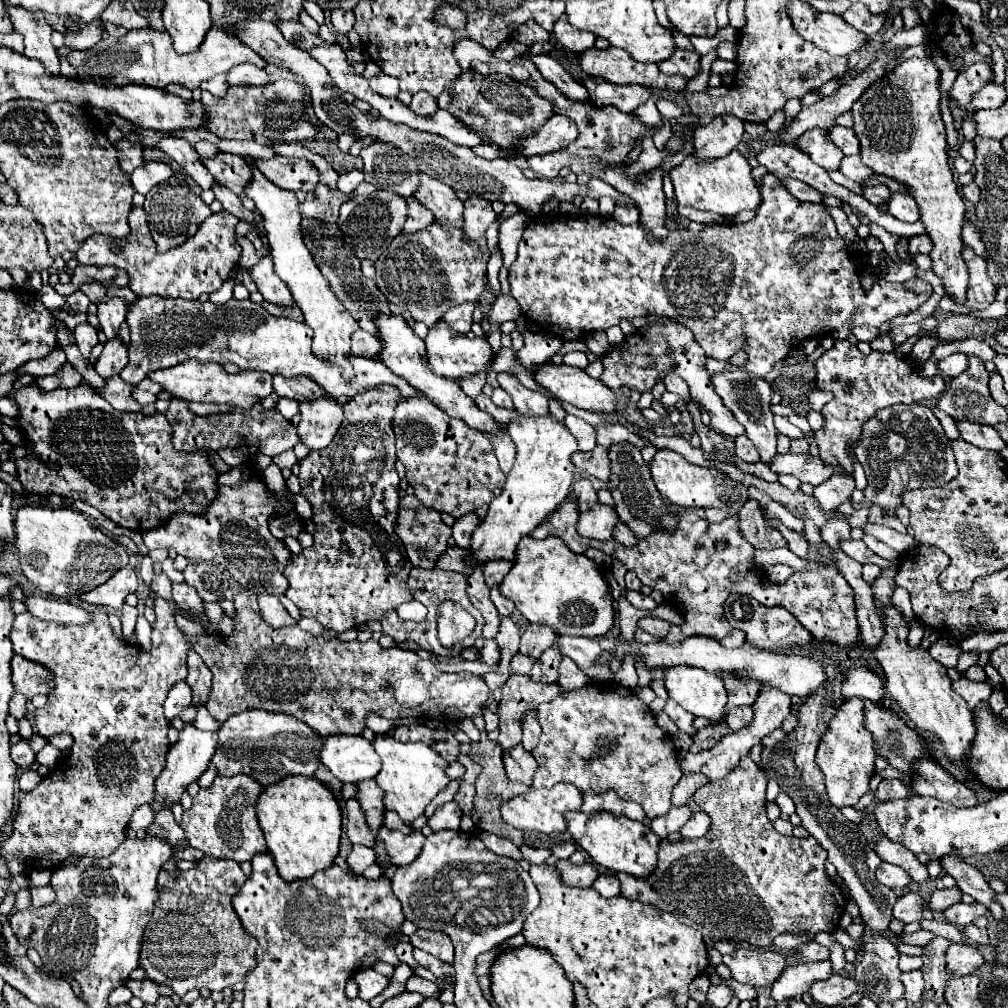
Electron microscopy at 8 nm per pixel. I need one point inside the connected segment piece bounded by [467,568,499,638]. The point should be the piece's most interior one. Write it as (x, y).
(478, 591)

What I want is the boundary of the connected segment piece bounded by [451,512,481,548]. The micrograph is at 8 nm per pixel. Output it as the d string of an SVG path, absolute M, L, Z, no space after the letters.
M467 514L467 516L463 516L463 518L457 518L455 520L455 524L453 524L453 540L455 540L455 544L457 546L461 546L461 548L467 548L469 546L469 540L471 540L471 534L473 534L473 530L475 530L475 526L479 526L479 518L477 518L477 514Z

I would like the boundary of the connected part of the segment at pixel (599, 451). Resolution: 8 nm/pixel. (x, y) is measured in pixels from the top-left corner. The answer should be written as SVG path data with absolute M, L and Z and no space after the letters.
M597 446L591 452L575 452L573 462L577 470L591 474L605 484L611 480L611 460L607 446Z

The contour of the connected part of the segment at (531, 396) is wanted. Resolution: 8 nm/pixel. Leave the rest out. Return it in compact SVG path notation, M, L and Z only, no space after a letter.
M499 372L497 382L513 398L517 412L521 412L521 414L545 414L545 412L549 412L547 398L541 392L525 388L513 372Z

